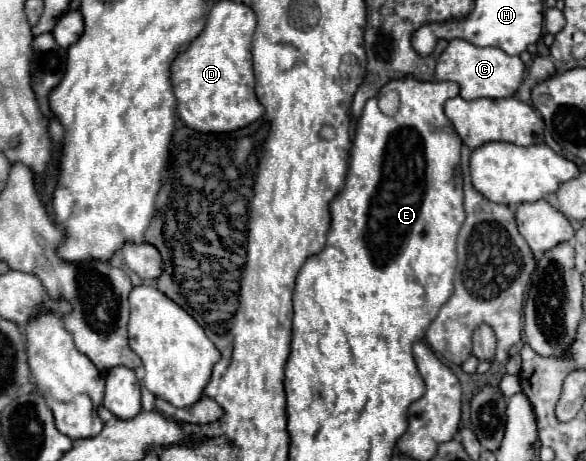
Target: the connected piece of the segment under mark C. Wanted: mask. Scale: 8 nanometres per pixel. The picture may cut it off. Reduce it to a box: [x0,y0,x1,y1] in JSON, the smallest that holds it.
[436,39,526,99]

